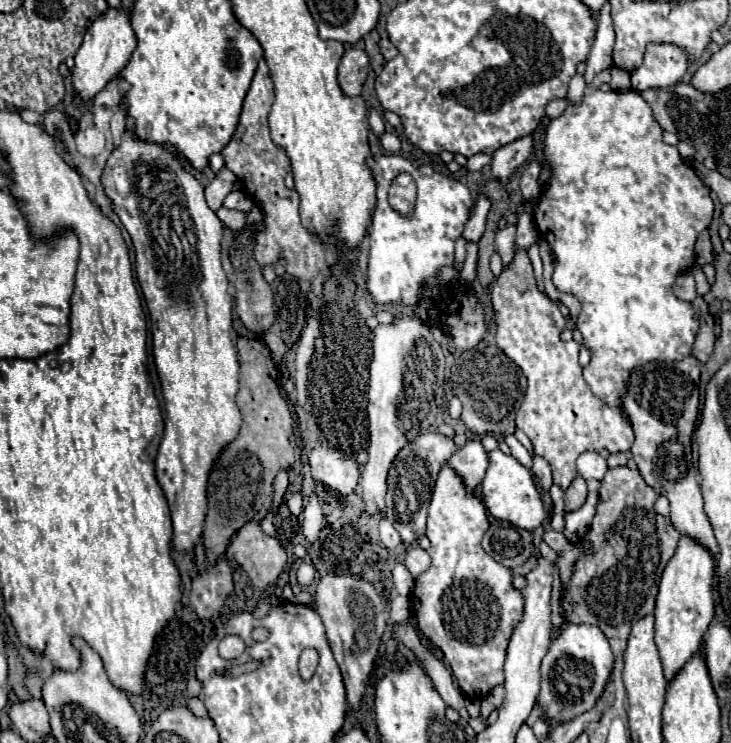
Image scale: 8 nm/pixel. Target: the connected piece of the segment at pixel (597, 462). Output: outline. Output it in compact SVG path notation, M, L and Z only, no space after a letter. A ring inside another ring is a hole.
M598 452L580 454L580 458L576 460L576 466L578 466L578 474L584 480L602 480L604 474L608 472L606 460Z

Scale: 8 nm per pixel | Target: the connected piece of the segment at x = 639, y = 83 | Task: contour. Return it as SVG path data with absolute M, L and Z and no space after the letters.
M650 44L640 68L632 72L632 90L670 88L688 72L686 52L674 44Z

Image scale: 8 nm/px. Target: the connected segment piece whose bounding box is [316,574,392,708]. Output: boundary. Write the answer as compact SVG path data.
M326 574L316 586L316 612L322 618L332 646L334 658L342 670L342 678L348 692L348 702L358 708L362 692L366 688L368 674L372 672L374 658L378 654L380 638L388 624L392 624L390 610L380 598L376 588L354 574Z

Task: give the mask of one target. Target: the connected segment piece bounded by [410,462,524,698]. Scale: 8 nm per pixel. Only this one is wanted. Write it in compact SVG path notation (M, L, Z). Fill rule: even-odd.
M446 462L436 478L436 486L432 492L432 500L428 506L428 526L426 536L430 540L428 554L432 556L432 566L416 578L416 586L410 594L410 604L414 610L416 626L422 630L430 642L444 652L444 660L450 664L462 692L468 698L484 698L494 686L504 682L504 658L506 646L512 636L512 630L522 622L524 614L524 596L522 590L512 586L512 572L506 566L500 566L490 554L486 554L480 546L484 532L488 530L486 506L482 500L464 486L464 480L456 474L456 470ZM486 628L496 628L492 640L484 634Z

